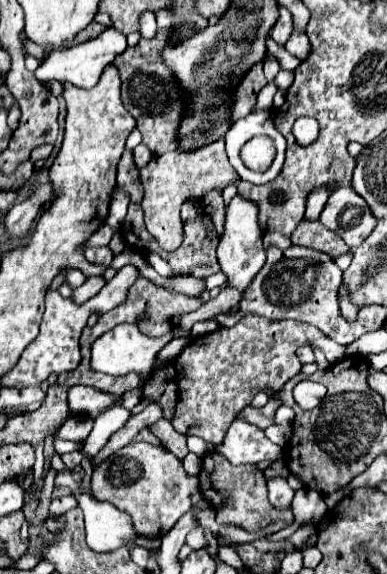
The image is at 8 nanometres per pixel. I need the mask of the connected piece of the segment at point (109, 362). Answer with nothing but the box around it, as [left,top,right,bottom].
[91,325,191,375]

